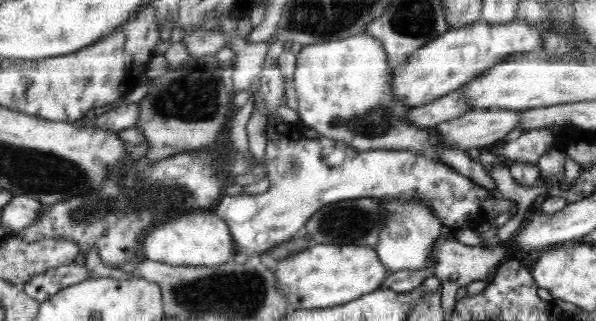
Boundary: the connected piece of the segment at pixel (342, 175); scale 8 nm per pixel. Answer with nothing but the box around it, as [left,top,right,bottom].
[215,56,498,255]

